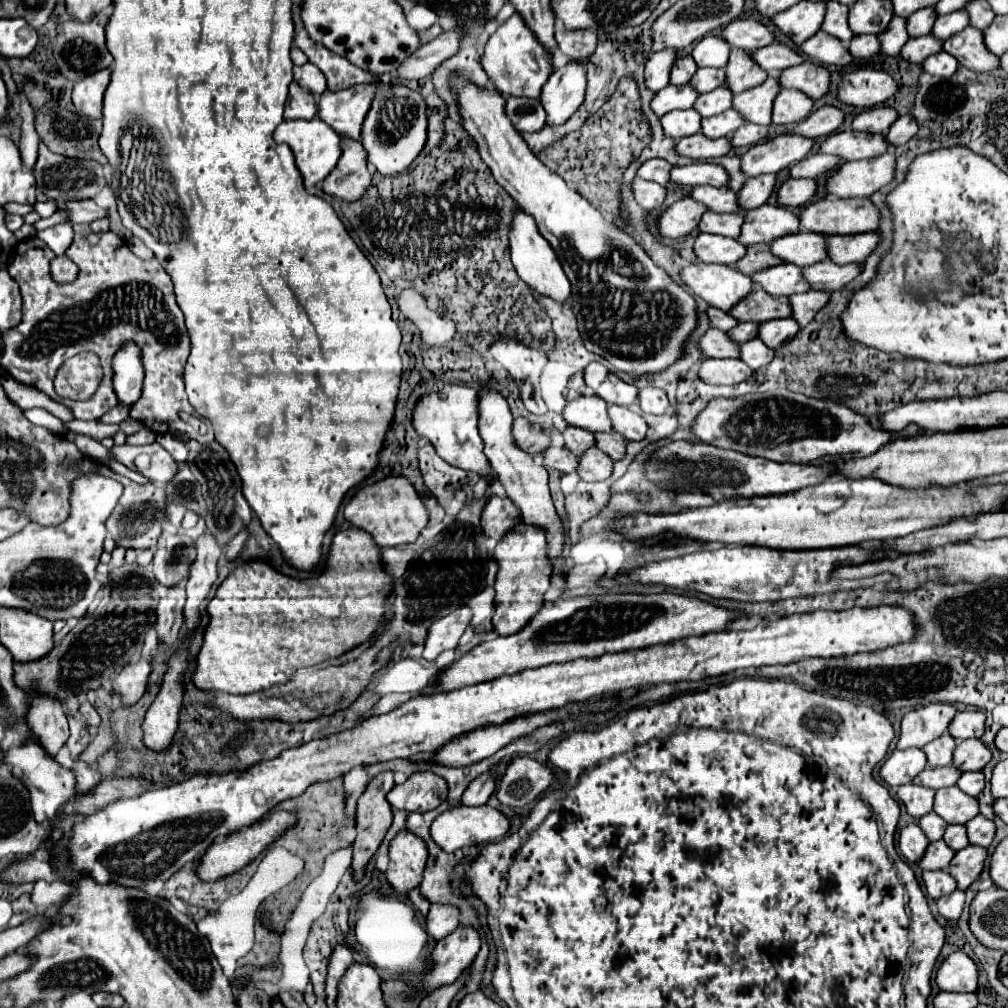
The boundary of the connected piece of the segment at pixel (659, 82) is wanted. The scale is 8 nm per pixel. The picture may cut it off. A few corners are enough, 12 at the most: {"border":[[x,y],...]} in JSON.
{"border":[[675,50],[651,54],[645,86],[657,92],[669,84]]}

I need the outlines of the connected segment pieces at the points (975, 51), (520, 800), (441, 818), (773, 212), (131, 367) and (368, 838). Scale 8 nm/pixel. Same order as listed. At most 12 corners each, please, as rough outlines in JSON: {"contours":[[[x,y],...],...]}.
{"contours":[[[967,26],[943,42],[943,50],[975,72],[999,66],[983,32]],[[529,756],[507,764],[495,786],[501,804],[533,804],[553,770]],[[487,804],[439,814],[431,836],[445,852],[499,840],[509,820]],[[783,206],[745,212],[743,246],[795,234],[799,220]],[[127,342],[113,356],[119,404],[103,422],[123,422],[141,396],[141,350]],[[381,772],[357,802],[355,878],[363,876],[391,826],[385,796],[393,772]]]}

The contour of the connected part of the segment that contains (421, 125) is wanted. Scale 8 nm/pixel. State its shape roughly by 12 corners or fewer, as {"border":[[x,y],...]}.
{"border":[[381,86],[361,142],[395,176],[425,146],[419,92]]}

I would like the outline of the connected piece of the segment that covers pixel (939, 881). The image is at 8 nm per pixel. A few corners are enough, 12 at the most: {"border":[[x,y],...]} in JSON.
{"border":[[945,870],[923,872],[929,898],[937,900],[957,890]]}

